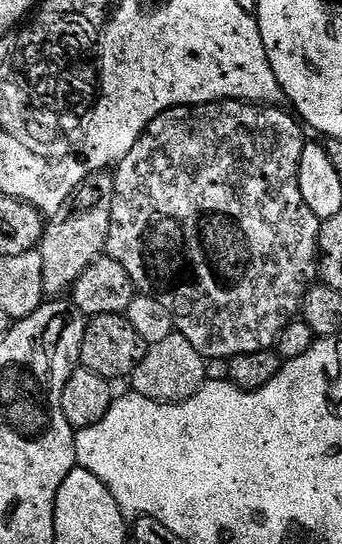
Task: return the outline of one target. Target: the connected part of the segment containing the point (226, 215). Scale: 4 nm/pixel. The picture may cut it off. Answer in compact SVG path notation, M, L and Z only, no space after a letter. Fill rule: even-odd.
M220 100L213 104L192 104L182 108L170 108L165 110L157 118L153 118L153 122L147 124L146 130L141 134L141 138L133 146L133 150L129 150L129 154L125 154L125 158L114 169L115 177L115 193L113 194L113 210L111 211L111 221L109 222L109 238L105 249L106 255L112 260L121 262L121 266L125 266L125 274L129 274L129 278L135 284L136 293L153 298L157 302L161 302L161 306L165 306L165 310L169 310L171 322L174 331L178 335L189 338L189 342L193 346L193 350L197 350L208 361L220 360L226 362L232 356L240 356L241 354L253 354L254 352L265 352L276 347L279 336L285 330L285 326L290 324L292 320L300 315L303 295L307 293L309 285L312 283L313 273L317 268L317 255L319 249L319 229L321 221L317 214L313 213L309 206L305 204L305 200L301 196L301 189L298 185L298 167L301 165L301 154L305 143L305 128L302 123L290 111L282 112L282 107L268 106L266 104L248 104L246 100Z

